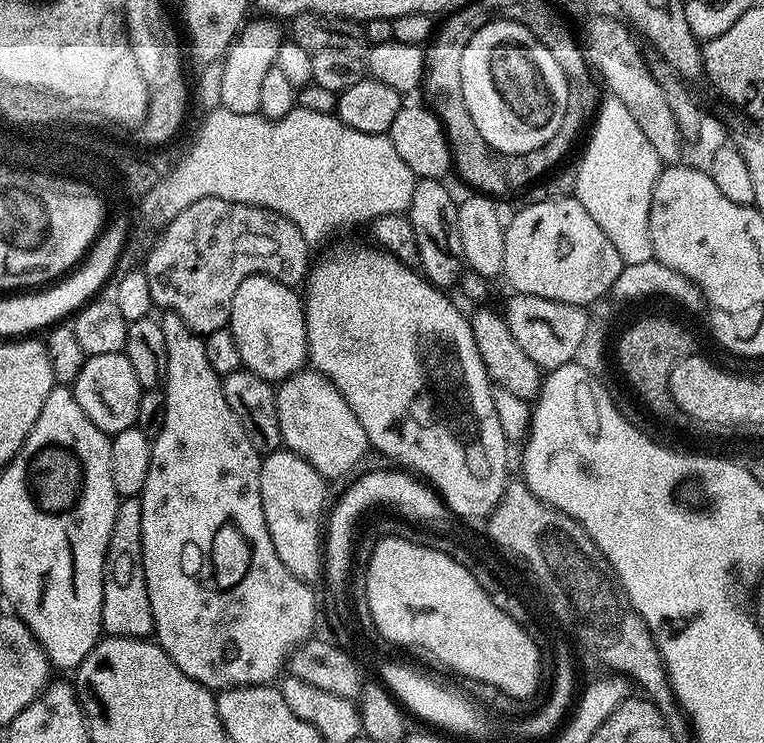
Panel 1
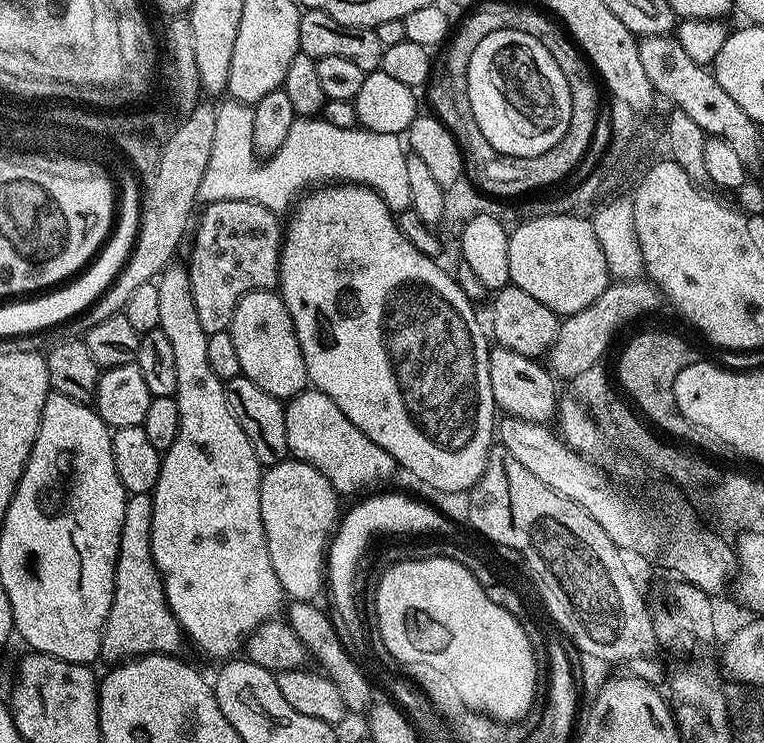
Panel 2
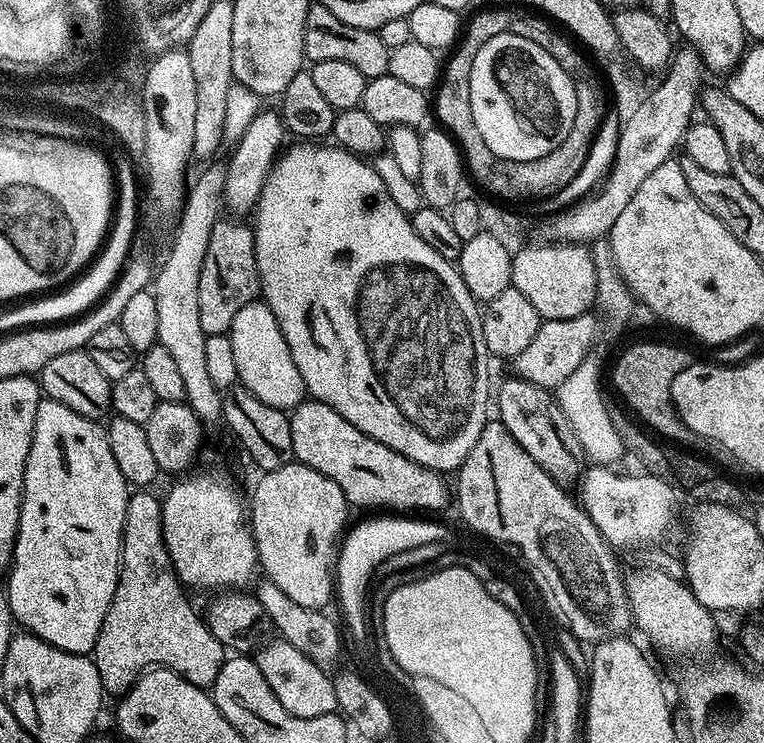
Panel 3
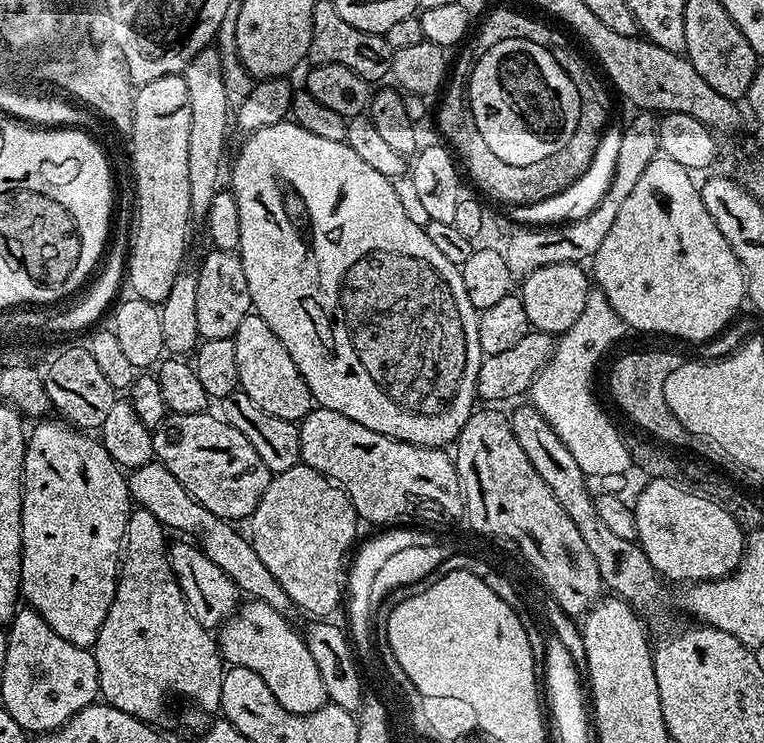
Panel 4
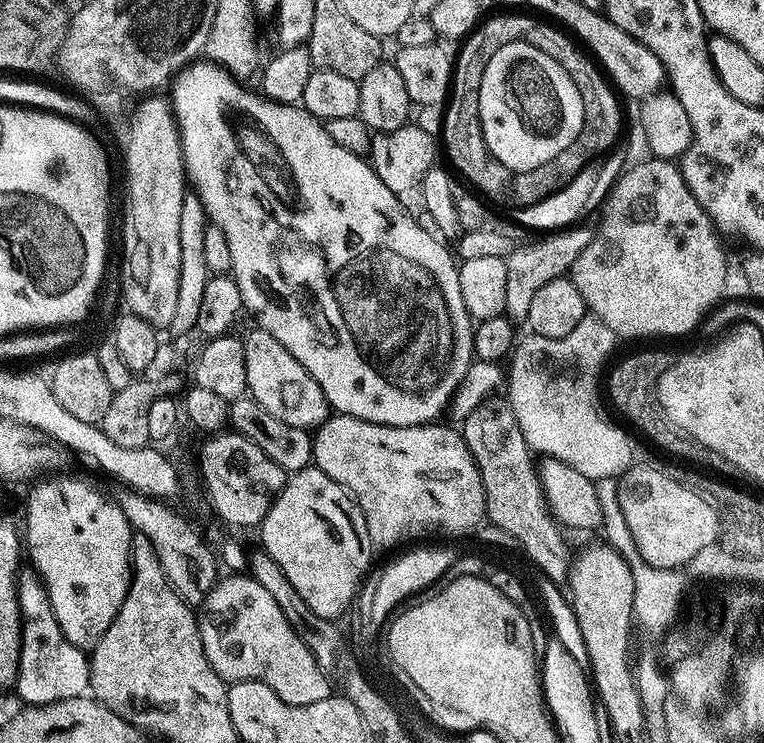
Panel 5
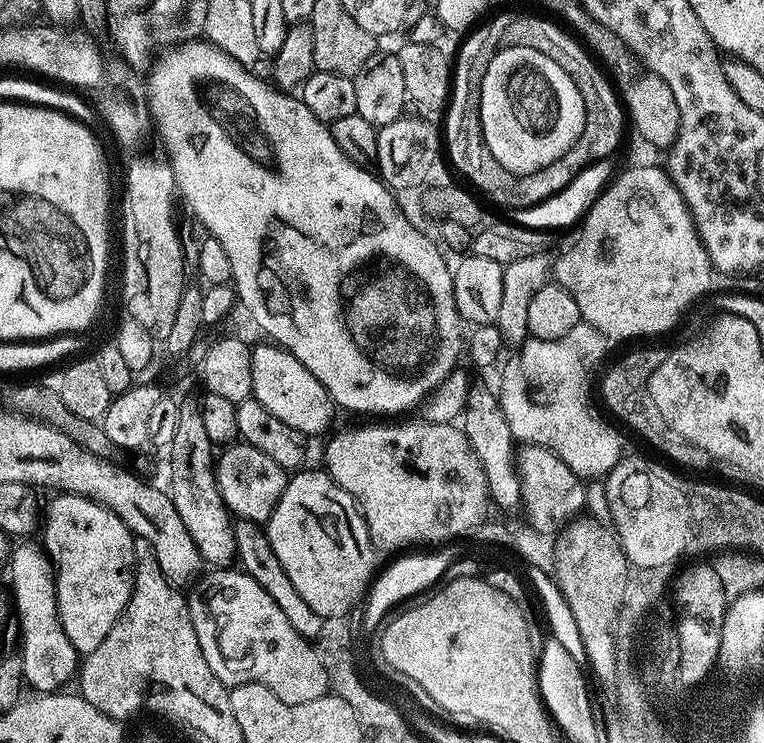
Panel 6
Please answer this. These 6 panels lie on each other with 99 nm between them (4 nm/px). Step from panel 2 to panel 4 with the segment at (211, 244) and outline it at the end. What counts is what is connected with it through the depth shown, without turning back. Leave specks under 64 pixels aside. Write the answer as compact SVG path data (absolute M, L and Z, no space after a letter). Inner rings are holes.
M212 250L209 253L196 272L198 334L200 340L230 340L235 337L238 326L242 326L242 318L246 318L252 312L250 290L246 286L246 272L242 270L242 262L236 252Z

